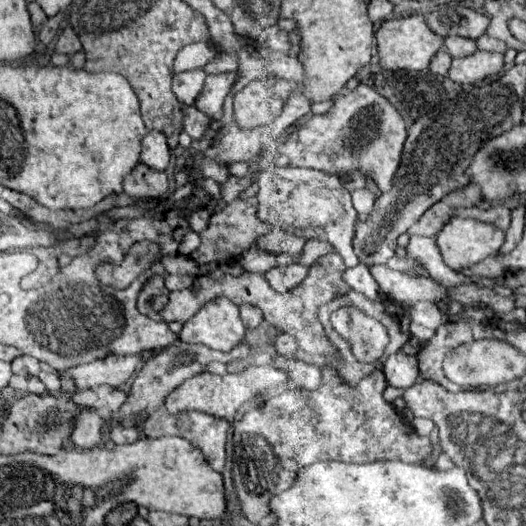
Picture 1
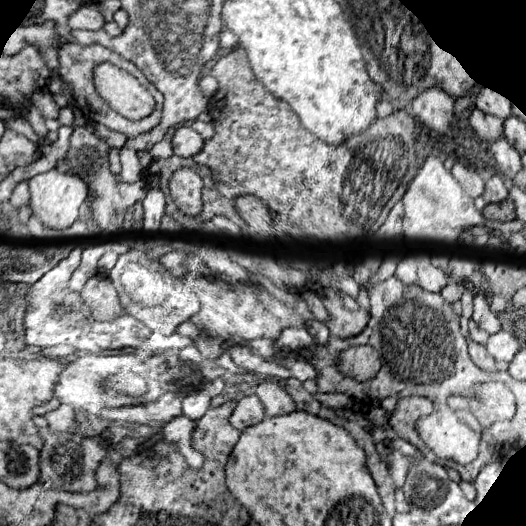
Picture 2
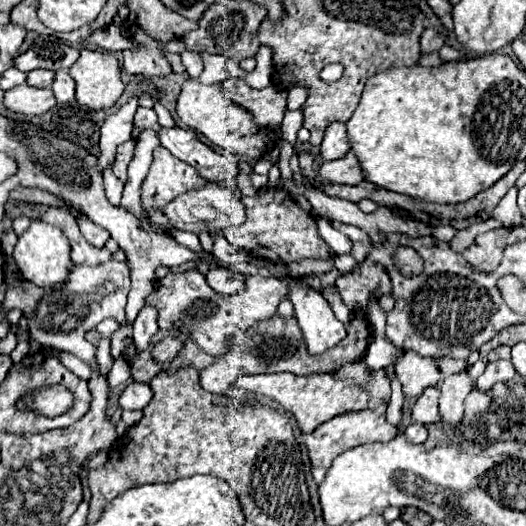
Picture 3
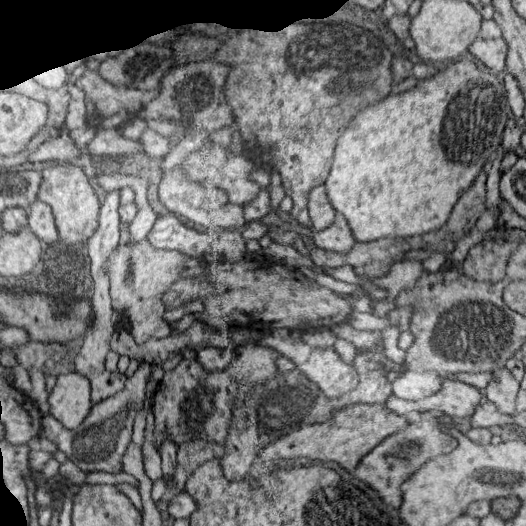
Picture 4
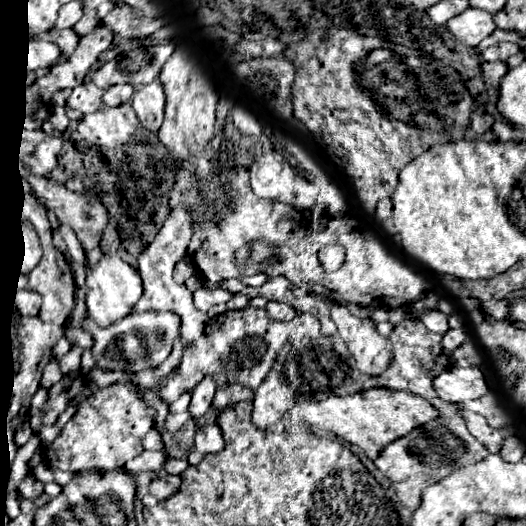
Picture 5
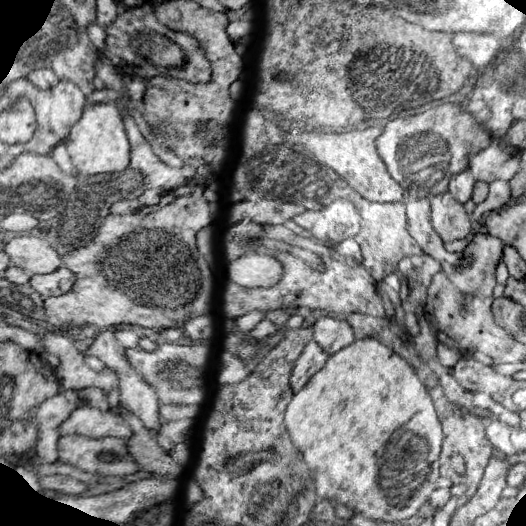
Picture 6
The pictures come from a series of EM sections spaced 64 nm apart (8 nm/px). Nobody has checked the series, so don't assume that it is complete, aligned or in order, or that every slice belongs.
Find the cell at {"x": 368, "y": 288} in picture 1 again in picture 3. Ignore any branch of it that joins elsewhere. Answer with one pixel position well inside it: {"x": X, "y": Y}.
{"x": 146, "y": 324}

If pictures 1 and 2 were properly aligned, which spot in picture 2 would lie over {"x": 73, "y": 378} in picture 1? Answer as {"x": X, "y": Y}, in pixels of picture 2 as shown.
{"x": 449, "y": 292}

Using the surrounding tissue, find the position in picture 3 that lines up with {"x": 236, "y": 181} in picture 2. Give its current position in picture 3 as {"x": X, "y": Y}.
{"x": 194, "y": 393}

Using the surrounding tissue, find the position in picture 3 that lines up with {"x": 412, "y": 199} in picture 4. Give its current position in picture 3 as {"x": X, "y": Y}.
{"x": 432, "y": 173}

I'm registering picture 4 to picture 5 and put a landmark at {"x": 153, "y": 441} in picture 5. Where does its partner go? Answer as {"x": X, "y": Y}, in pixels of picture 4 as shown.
{"x": 143, "y": 521}

